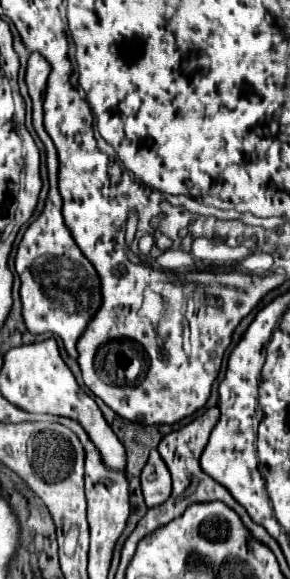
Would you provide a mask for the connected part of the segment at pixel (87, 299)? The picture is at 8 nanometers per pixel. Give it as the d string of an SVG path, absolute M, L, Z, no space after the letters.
M32 53L28 61L28 69L26 69L26 85L34 103L34 113L32 113L34 129L46 147L46 169L48 169L52 191L48 191L48 199L46 199L46 207L42 215L26 229L22 237L22 243L16 255L16 271L20 273L20 281L22 281L20 299L22 299L22 319L24 319L26 329L32 335L40 335L40 333L58 335L64 341L64 349L68 351L68 355L72 359L78 359L76 341L80 339L80 335L86 331L86 325L92 321L92 317L100 309L102 291L100 291L100 277L96 269L82 255L82 251L72 239L70 229L64 225L64 219L62 219L62 211L60 211L62 199L60 199L58 183L56 183L58 157L56 157L54 143L42 125L42 117L44 117L42 101L46 93L48 75L50 75L50 63L40 53Z

